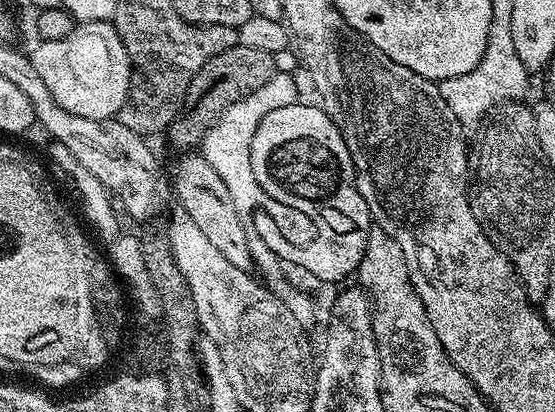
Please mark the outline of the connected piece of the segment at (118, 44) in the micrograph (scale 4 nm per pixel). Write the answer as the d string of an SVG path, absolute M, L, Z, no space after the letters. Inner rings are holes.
M80 21L64 39L39 40L37 44L34 53L29 54L30 61L64 111L97 121L117 118L130 90L130 60L113 23Z

